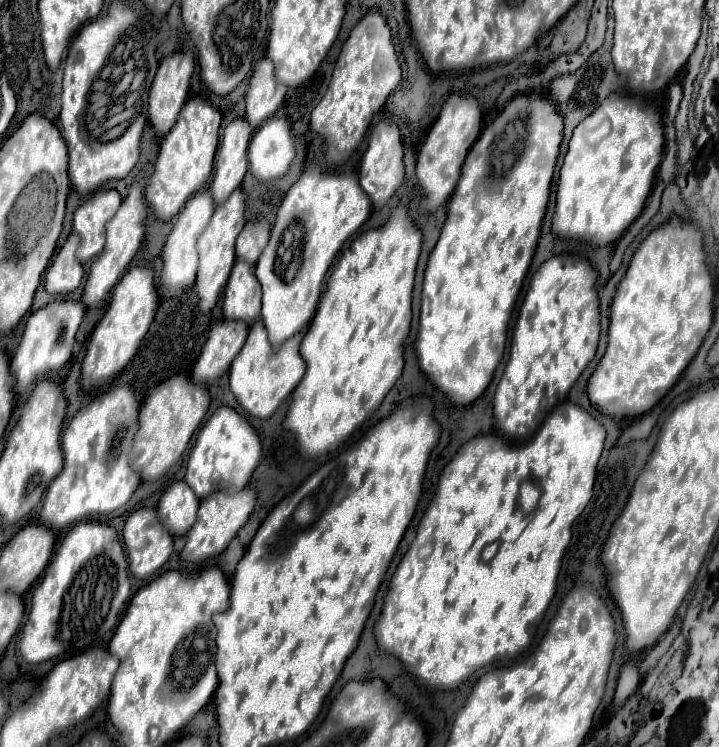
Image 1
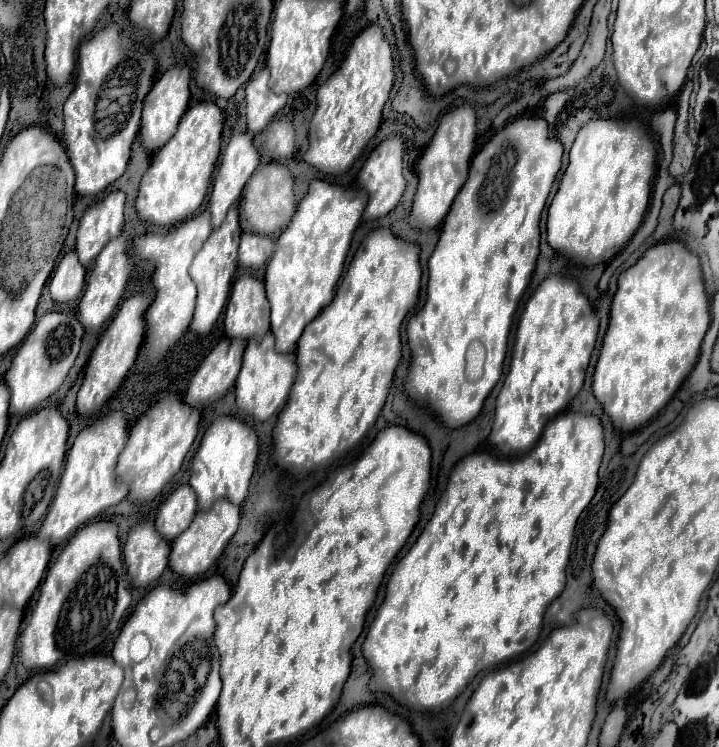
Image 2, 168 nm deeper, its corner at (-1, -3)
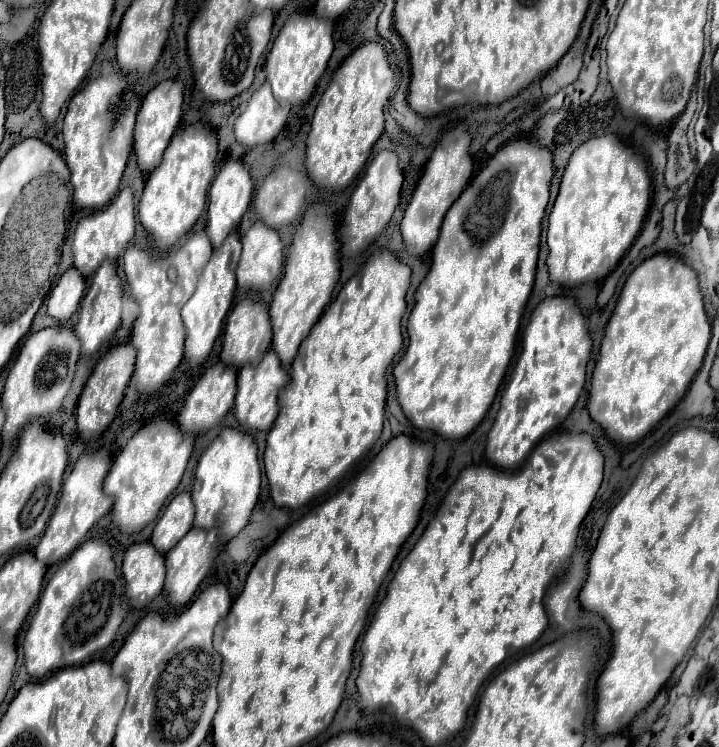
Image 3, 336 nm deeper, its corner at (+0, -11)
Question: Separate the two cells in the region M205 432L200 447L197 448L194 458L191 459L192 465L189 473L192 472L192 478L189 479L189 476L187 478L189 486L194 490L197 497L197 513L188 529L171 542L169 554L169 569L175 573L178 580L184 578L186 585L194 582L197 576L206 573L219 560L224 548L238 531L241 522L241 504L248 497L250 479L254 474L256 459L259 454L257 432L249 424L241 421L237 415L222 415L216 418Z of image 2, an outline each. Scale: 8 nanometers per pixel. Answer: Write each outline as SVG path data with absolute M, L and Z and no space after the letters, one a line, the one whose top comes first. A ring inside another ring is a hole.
M222 415L216 418L205 432L200 447L191 459L189 473L192 472L192 478L187 478L197 497L197 511L208 511L221 499L230 500L230 503L241 506L248 497L250 479L254 474L259 454L257 432L237 415Z
M225 499L217 500L217 503L208 511L197 511L188 529L171 542L169 569L175 573L178 580L184 578L186 580L184 584L191 584L197 576L206 573L219 560L224 548L238 531L241 522L240 511L241 506L230 503L230 500Z

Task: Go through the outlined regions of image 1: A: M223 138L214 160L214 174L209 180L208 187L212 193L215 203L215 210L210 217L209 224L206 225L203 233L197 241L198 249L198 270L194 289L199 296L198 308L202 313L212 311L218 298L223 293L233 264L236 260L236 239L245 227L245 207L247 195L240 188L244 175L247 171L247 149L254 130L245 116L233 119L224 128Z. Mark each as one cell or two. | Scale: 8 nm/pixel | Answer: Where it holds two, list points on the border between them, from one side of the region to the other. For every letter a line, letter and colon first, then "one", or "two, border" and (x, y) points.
A: two, border (239, 188), (236, 188), (223, 201), (215, 205)

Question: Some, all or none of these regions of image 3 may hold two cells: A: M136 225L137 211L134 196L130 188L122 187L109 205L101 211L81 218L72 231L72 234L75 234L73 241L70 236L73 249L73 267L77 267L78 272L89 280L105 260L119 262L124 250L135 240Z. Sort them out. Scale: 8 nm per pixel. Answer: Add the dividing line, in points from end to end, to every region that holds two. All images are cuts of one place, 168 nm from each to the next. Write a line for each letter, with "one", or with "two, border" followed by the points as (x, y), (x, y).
A: one

